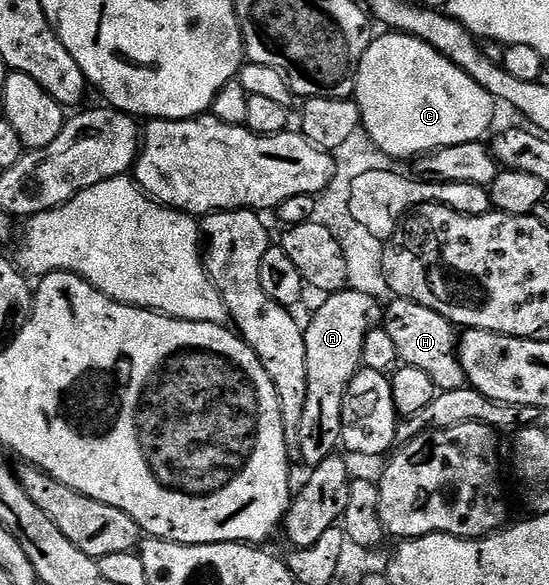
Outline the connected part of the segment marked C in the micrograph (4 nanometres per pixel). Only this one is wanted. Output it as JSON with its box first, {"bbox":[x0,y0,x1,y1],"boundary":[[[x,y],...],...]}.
{"bbox":[354,30,498,162],"boundary":[[[395,30],[384,35],[388,36],[377,35],[368,45],[354,93],[362,127],[375,144],[386,155],[405,162],[435,148],[484,140],[498,109],[492,95],[425,40]]]}

